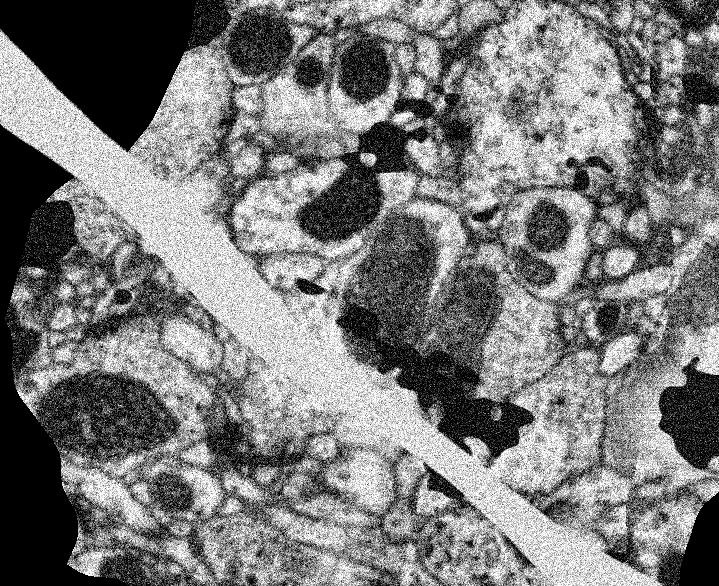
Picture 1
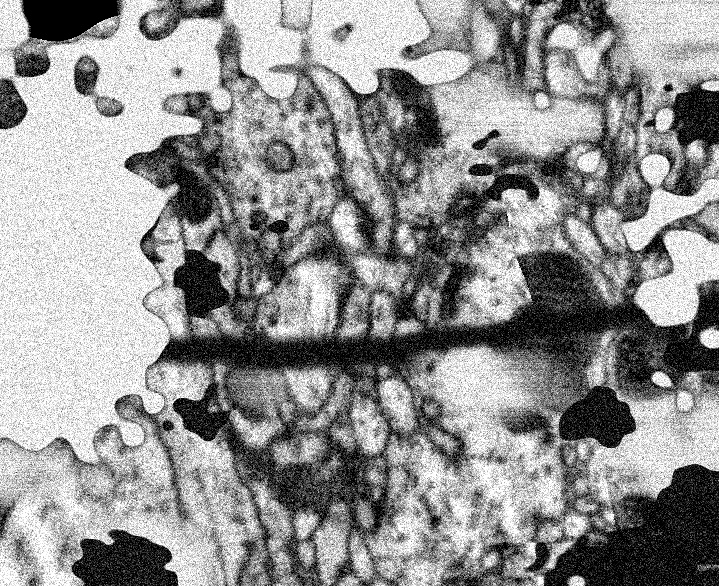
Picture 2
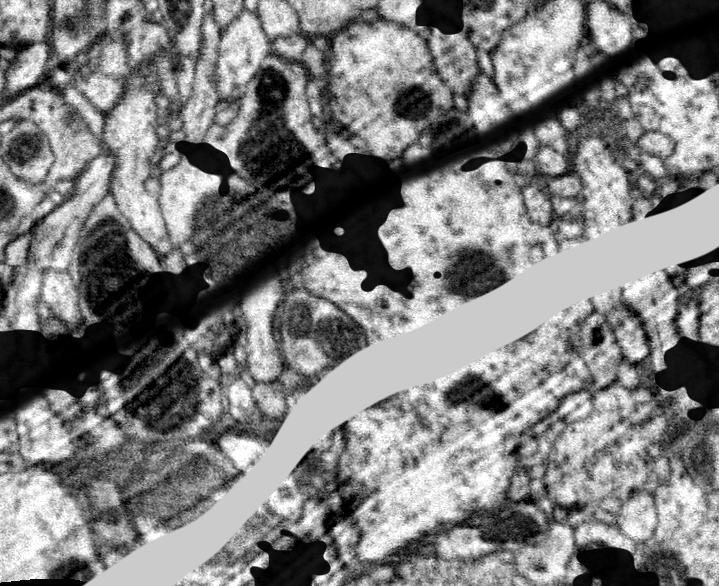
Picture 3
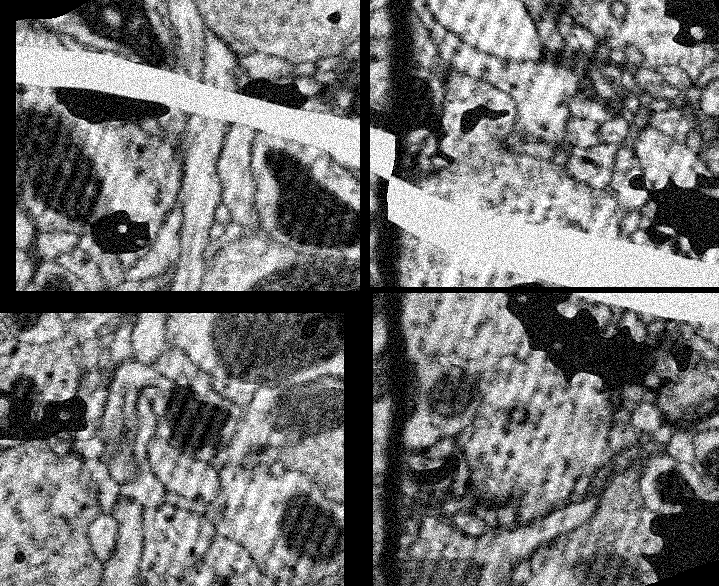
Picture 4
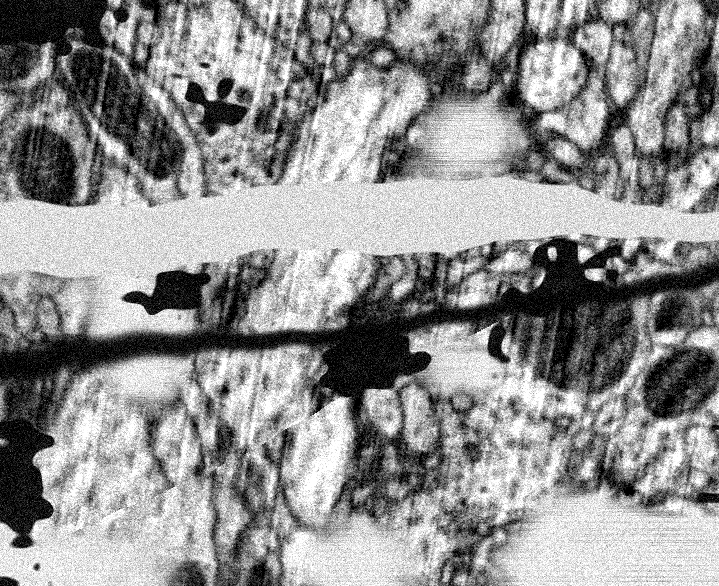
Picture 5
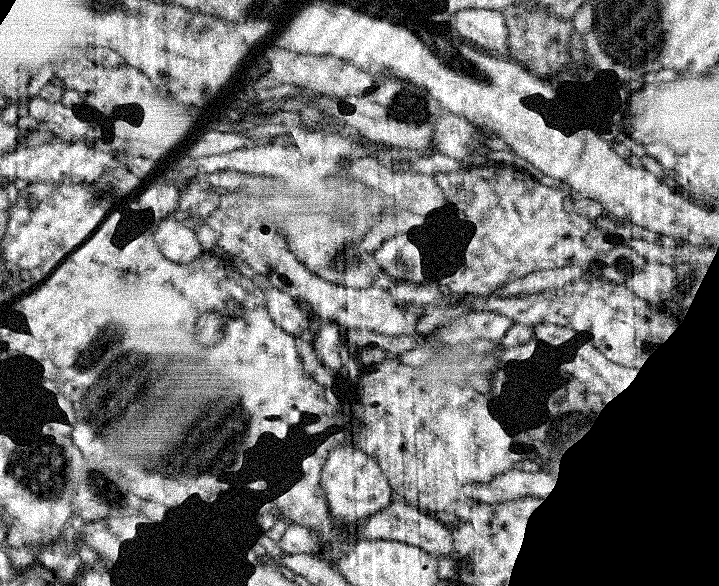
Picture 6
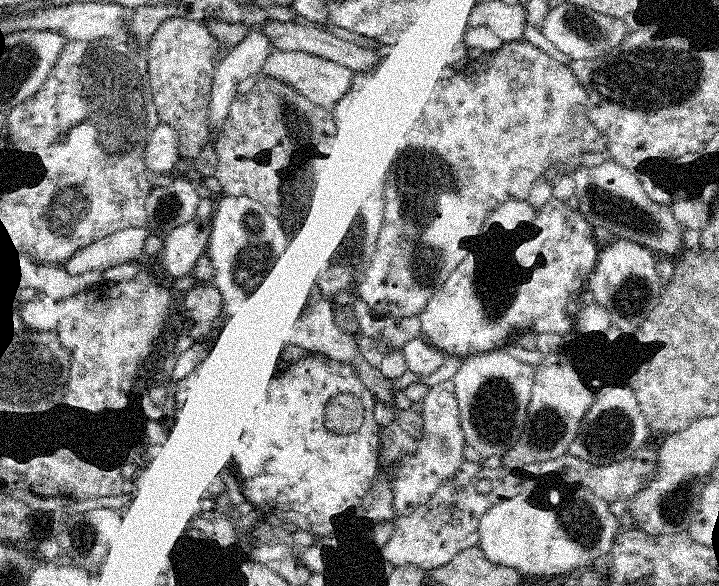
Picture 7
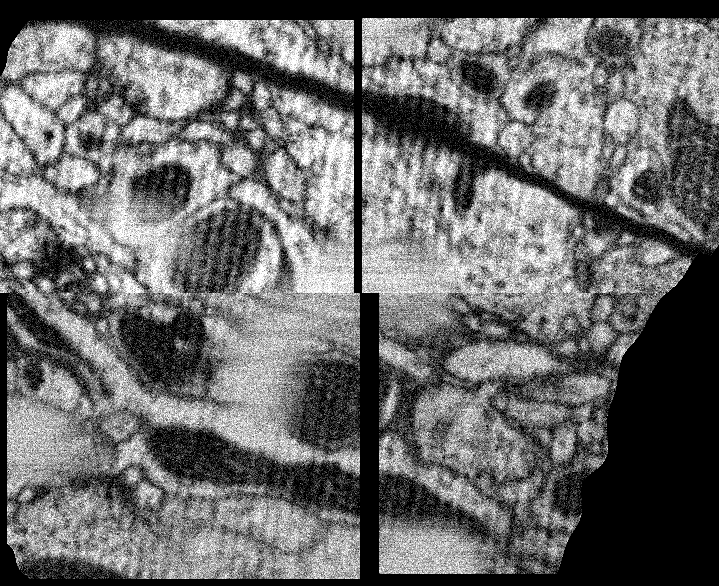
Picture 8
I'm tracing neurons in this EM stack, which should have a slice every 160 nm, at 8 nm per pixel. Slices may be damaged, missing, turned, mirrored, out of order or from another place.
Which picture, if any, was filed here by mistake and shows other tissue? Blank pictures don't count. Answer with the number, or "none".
none

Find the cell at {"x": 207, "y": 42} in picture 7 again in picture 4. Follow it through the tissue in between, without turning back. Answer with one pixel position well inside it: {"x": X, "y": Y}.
{"x": 296, "y": 537}

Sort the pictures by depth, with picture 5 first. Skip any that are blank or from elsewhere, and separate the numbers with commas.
5, 2, 6, 8, 3, 4, 1, 7

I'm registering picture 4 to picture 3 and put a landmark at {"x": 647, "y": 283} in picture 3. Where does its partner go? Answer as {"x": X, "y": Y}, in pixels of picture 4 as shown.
{"x": 666, "y": 160}

